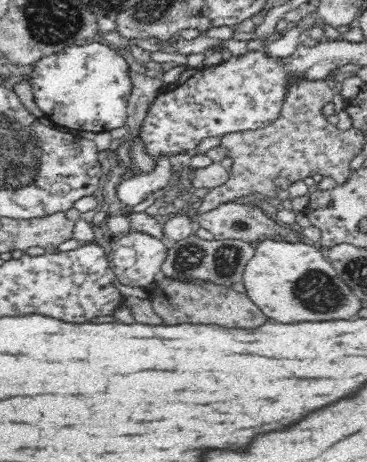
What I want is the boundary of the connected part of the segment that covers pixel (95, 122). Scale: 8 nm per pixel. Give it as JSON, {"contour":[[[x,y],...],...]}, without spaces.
{"contour":[[[103,42],[80,43],[44,55],[33,64],[29,84],[35,105],[53,124],[79,131],[99,133],[126,123],[126,105],[131,93],[130,69],[113,47]]]}

